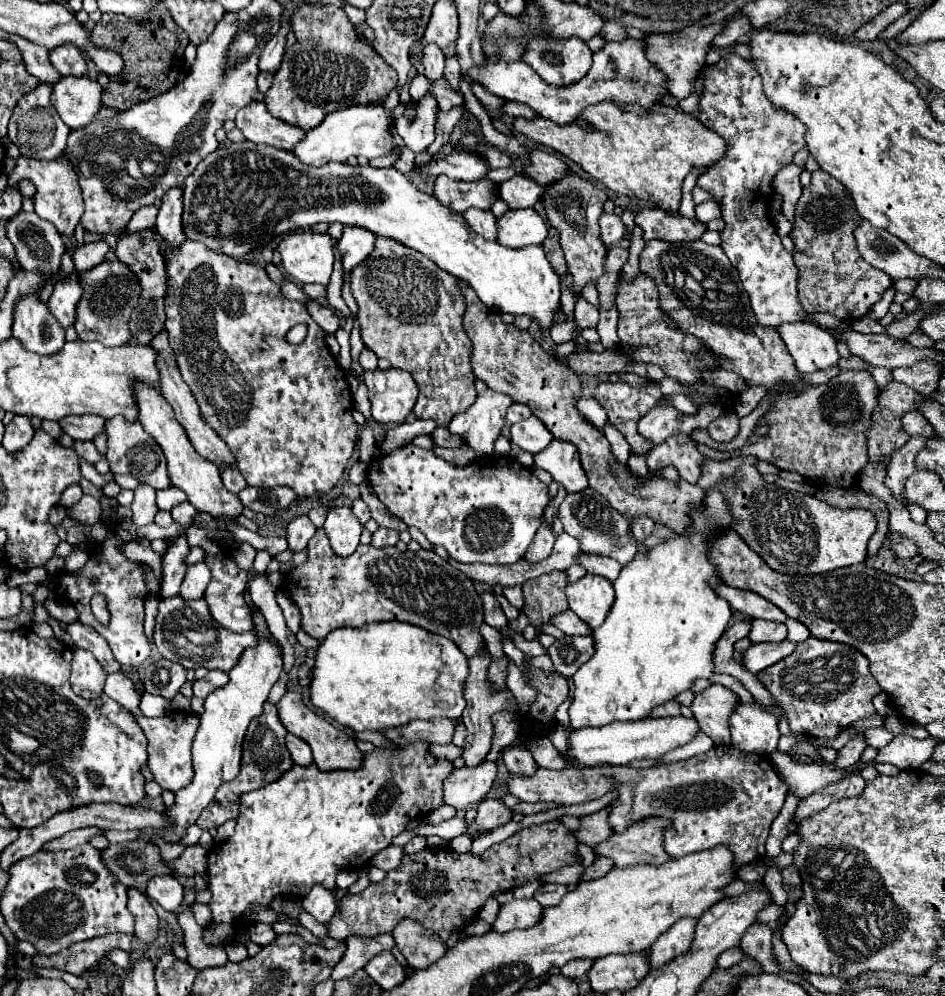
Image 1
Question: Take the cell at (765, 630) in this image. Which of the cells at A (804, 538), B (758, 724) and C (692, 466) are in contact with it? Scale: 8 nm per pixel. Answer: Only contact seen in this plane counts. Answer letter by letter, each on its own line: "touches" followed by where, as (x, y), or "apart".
A: apart
B: apart
C: apart

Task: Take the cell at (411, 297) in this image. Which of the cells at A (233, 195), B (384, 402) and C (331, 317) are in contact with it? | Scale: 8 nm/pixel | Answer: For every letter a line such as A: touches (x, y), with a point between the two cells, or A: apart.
A: touches (422, 254)
B: touches (413, 379)
C: apart

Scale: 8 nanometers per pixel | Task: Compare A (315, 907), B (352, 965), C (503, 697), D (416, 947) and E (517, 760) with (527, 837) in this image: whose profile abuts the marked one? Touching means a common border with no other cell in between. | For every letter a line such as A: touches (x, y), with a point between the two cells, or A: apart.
A: touches (333, 916)
B: touches (368, 936)
C: apart
D: touches (417, 923)
E: apart

